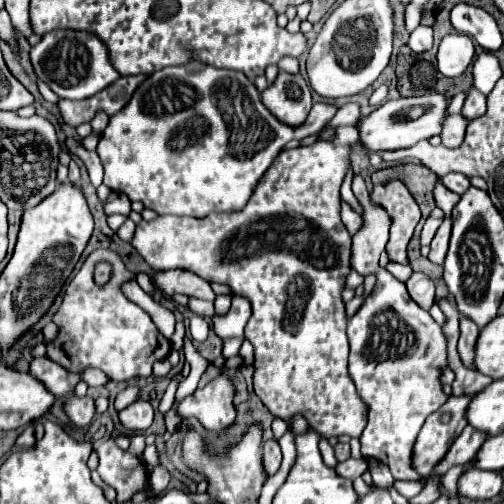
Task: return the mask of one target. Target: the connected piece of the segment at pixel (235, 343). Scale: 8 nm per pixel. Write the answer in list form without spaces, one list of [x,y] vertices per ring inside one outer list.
[[[228,338],[228,340],[224,340],[224,350],[222,350],[222,354],[224,354],[226,358],[236,356],[236,354],[240,352],[242,340],[244,340],[244,338]]]

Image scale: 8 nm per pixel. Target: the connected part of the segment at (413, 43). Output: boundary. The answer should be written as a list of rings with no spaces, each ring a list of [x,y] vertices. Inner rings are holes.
[[[419,25],[411,34],[408,46],[414,53],[422,53],[433,46],[433,29]]]

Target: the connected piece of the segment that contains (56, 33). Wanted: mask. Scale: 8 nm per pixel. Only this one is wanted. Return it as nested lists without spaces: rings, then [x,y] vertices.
[[[52,30],[42,36],[42,40],[32,46],[30,62],[36,76],[50,86],[60,98],[66,100],[86,100],[114,84],[120,74],[110,62],[108,48],[94,34],[84,30]]]

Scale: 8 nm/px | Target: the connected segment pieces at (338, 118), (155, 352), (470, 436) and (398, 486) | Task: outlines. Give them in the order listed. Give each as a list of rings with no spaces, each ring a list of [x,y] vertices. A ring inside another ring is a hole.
[[[347,103],[342,106],[332,120],[325,127],[336,128],[338,126],[355,126],[355,122],[360,113],[360,107],[357,103]]]
[[[96,248],[94,252],[90,252],[78,274],[70,280],[62,304],[52,318],[58,326],[58,336],[52,342],[44,340],[46,356],[50,360],[56,360],[70,372],[98,368],[112,380],[150,376],[152,364],[168,356],[170,342],[158,332],[158,328],[150,320],[150,314],[124,296],[120,288],[128,280],[136,280],[136,272],[126,270],[116,250]],[[96,260],[112,260],[112,264],[116,264],[116,280],[112,280],[108,288],[96,288],[92,280],[92,264],[96,264]]]
[[[466,426],[464,432],[456,438],[452,448],[448,450],[448,456],[434,468],[434,472],[446,472],[452,466],[466,466],[470,460],[476,458],[476,452],[488,438],[486,432],[480,432],[472,426]]]
[[[396,480],[394,487],[400,494],[410,500],[421,492],[423,485],[416,481]]]

